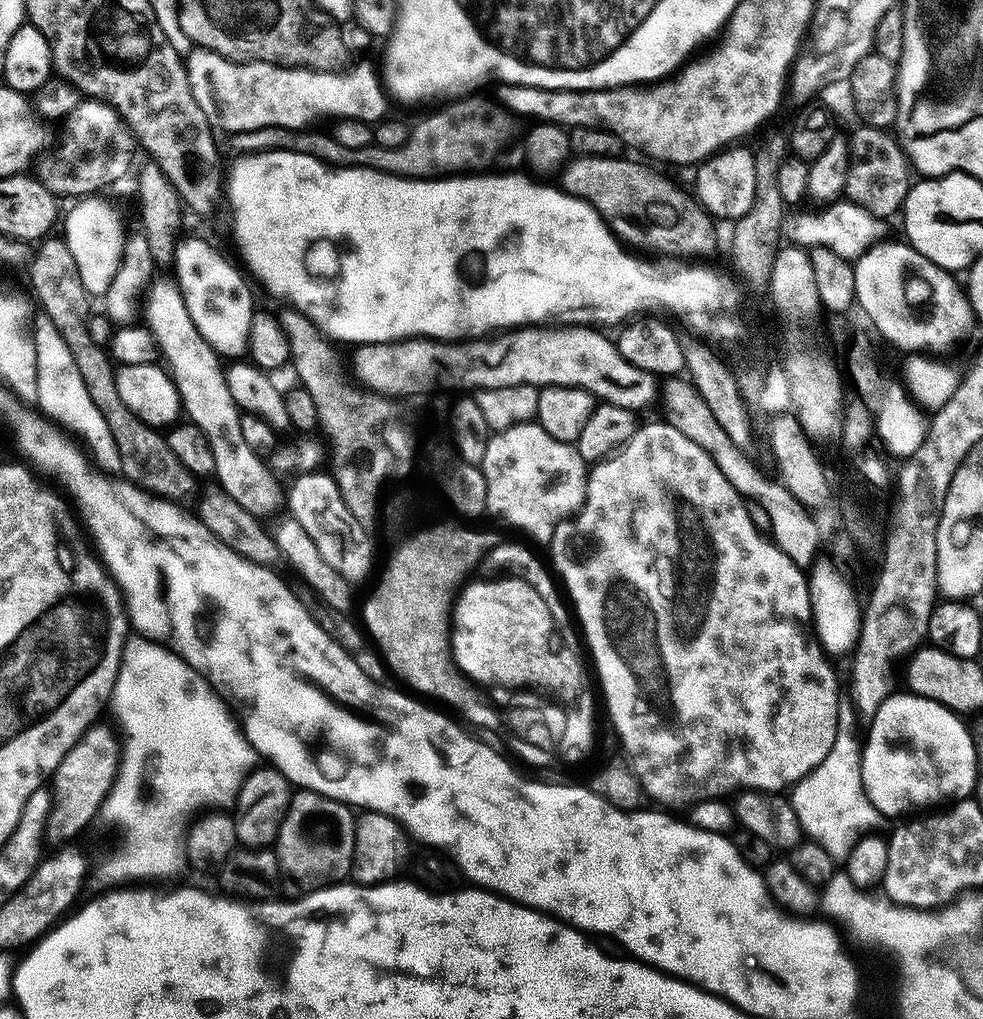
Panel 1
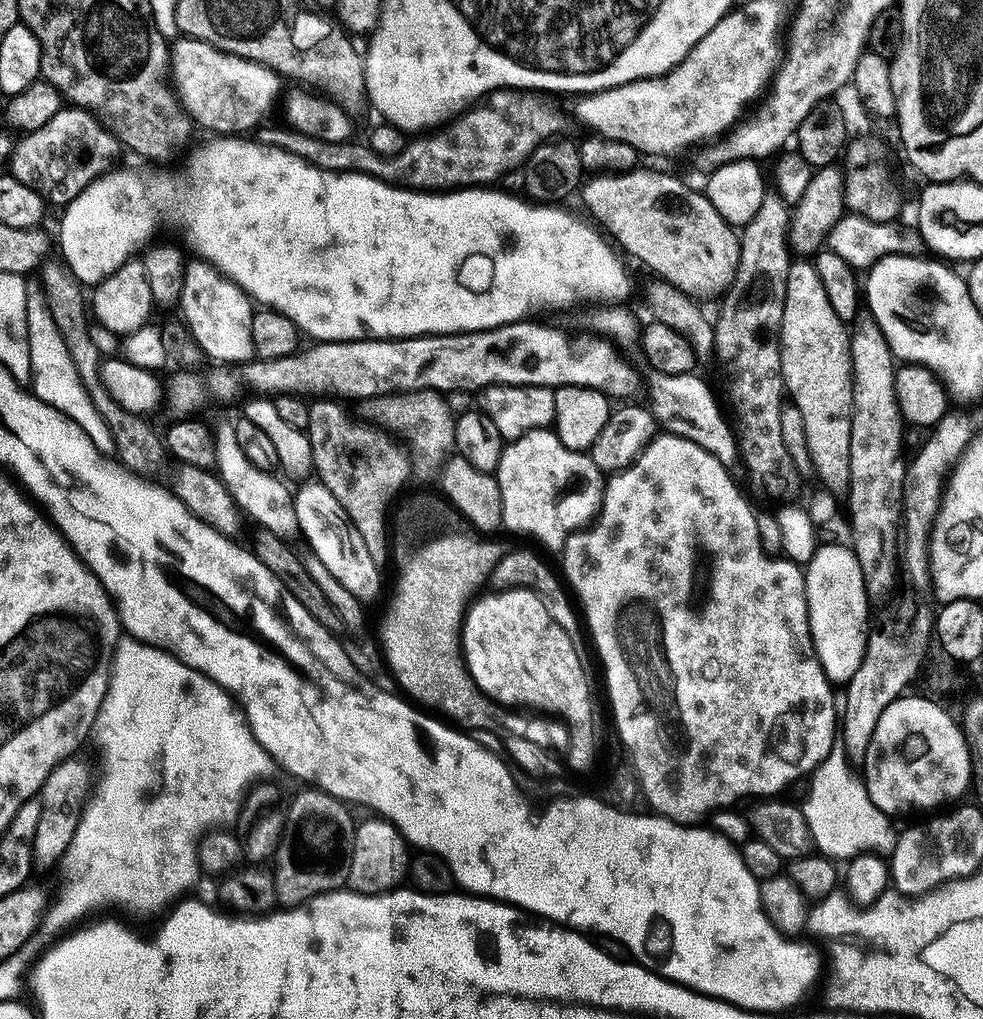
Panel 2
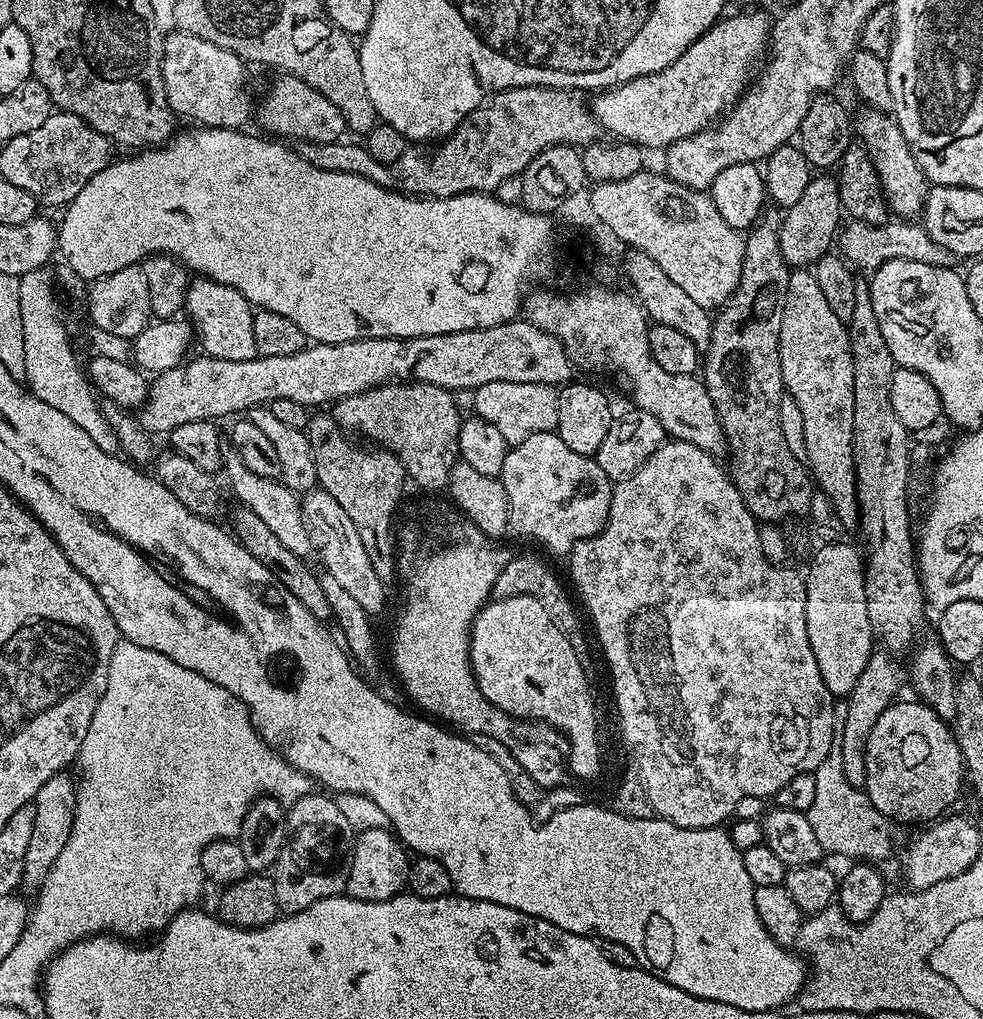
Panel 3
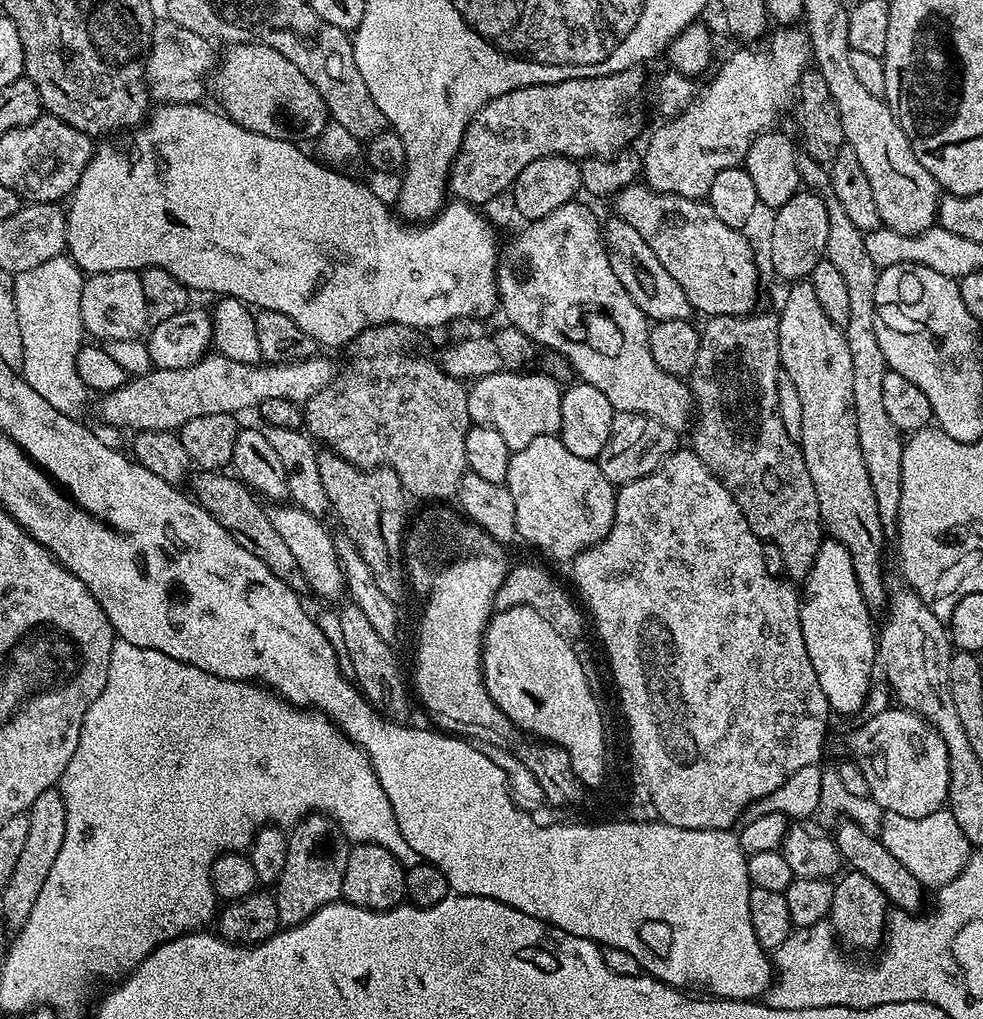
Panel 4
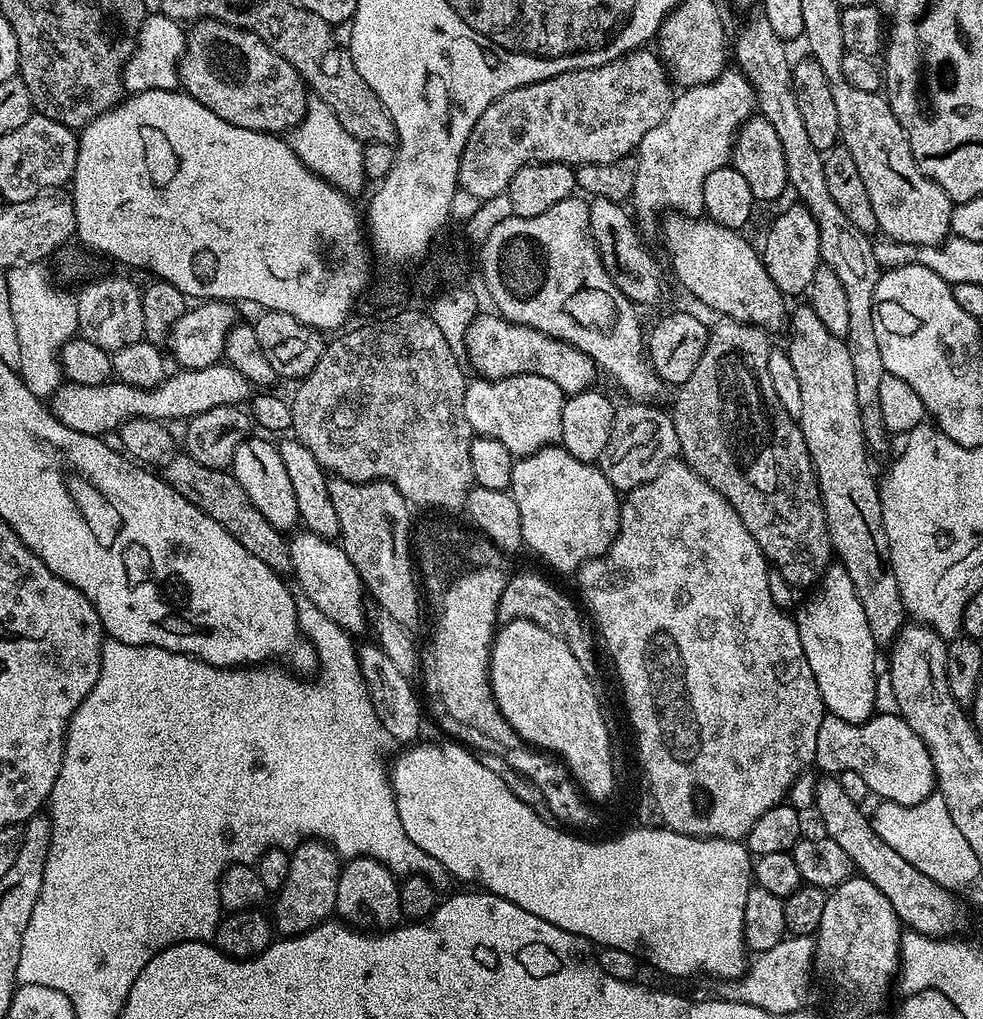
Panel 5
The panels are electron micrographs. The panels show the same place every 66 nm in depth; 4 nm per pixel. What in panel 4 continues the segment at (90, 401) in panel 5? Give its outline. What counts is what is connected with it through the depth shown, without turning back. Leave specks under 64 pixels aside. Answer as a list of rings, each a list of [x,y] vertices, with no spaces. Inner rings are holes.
[[[219,354],[204,355],[197,364],[186,366],[185,369],[162,369],[146,373],[129,379],[118,390],[105,392],[99,397],[100,417],[105,424],[121,430],[132,428],[137,432],[176,432],[183,424],[190,422],[190,418],[202,418],[202,414],[241,414],[247,408],[259,409],[262,402],[270,398],[286,398],[286,402],[294,402],[305,405],[318,390],[322,390],[331,384],[338,375],[335,368],[323,354],[317,354],[308,360],[299,360],[293,364],[247,364],[246,362],[234,362],[234,358],[226,358]]]

